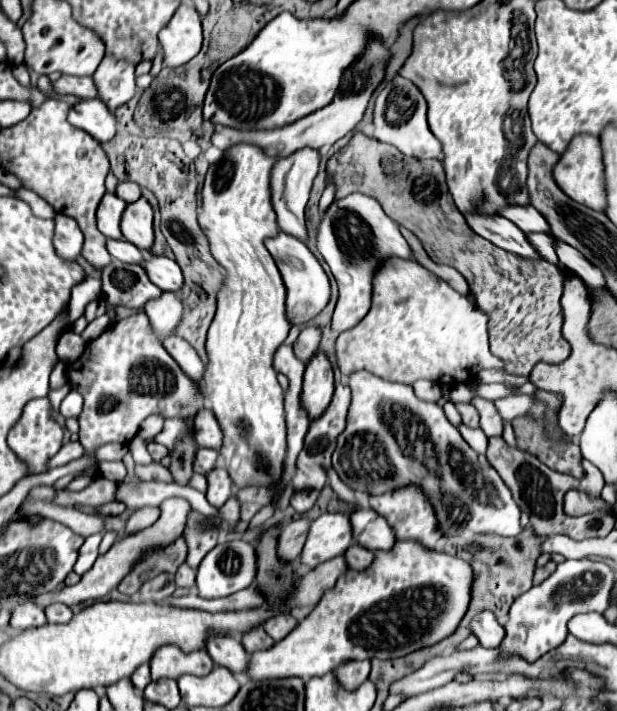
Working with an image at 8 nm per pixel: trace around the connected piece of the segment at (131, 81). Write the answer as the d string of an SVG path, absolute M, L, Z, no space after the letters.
M105 55L93 79L97 81L101 101L105 101L111 111L135 95L135 65L131 65L127 59Z

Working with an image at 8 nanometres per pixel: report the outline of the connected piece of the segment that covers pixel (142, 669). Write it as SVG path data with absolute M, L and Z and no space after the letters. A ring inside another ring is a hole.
M147 663L139 665L139 667L135 669L135 673L131 675L131 681L133 681L135 689L141 693L141 691L151 683L151 677L149 677L149 665L147 665Z

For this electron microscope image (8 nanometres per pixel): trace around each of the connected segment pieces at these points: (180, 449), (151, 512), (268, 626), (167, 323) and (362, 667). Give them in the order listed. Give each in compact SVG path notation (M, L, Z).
M185 419L185 423L189 425L189 429L177 439L175 447L171 449L169 457L171 457L171 475L173 481L179 485L187 485L193 477L193 463L195 463L195 455L197 455L197 441L195 441L195 429L193 429L193 419Z
M141 507L141 509L133 511L133 513L127 517L125 527L123 527L123 531L117 535L117 539L129 537L129 535L133 535L133 533L145 529L145 527L151 527L151 525L159 519L159 513L161 513L159 507Z
M275 615L269 617L269 621L263 623L263 629L269 637L273 637L273 641L281 641L283 637L287 637L291 633L291 629L297 625L295 617L285 617L285 615Z
M161 293L157 301L149 301L143 309L151 321L151 329L159 339L177 335L177 327L183 321L185 307L175 293Z
M363 659L363 661L345 661L339 665L337 679L347 687L347 689L355 689L355 685L361 685L361 681L365 681L369 677L371 671L371 661Z

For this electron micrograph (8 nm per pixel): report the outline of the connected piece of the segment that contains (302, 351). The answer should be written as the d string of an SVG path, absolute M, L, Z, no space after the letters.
M317 327L303 329L301 335L297 337L295 345L293 345L295 355L307 363L313 357L313 353L317 351L317 347L319 347L319 339L321 339L321 331Z

